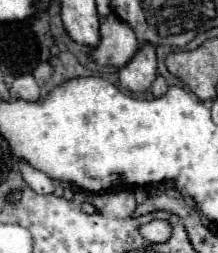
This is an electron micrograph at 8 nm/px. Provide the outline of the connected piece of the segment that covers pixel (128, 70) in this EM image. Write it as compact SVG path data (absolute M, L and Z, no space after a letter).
M152 44L140 46L136 56L120 70L120 84L132 94L142 94L156 80L156 52Z

